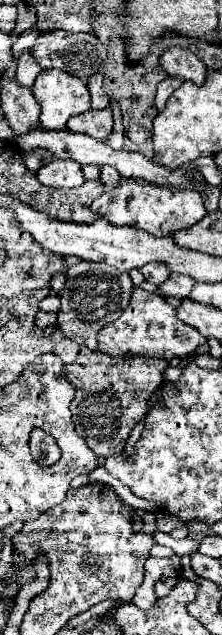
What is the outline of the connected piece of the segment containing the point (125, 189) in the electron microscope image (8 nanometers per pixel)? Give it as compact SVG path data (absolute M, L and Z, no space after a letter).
M126 179L112 193L104 193L102 197L98 197L92 203L92 209L98 211L102 217L106 217L114 225L130 225L156 237L174 235L182 229L188 229L206 215L204 199L198 191L178 189L178 187L172 187L172 189L158 187L152 183L138 183L134 179Z

